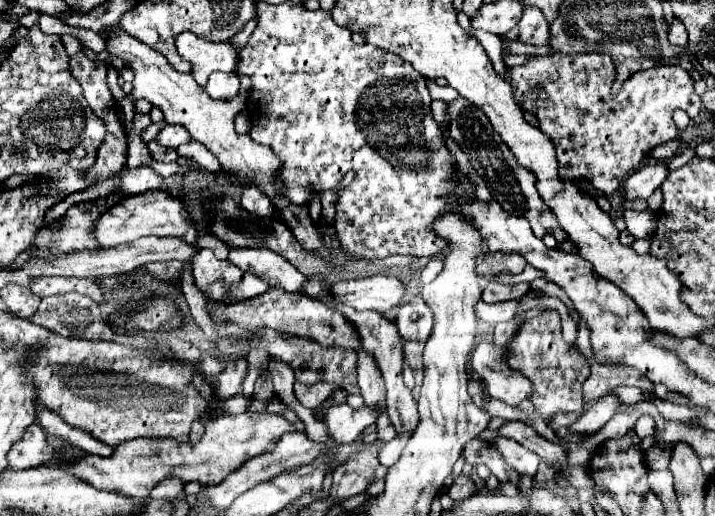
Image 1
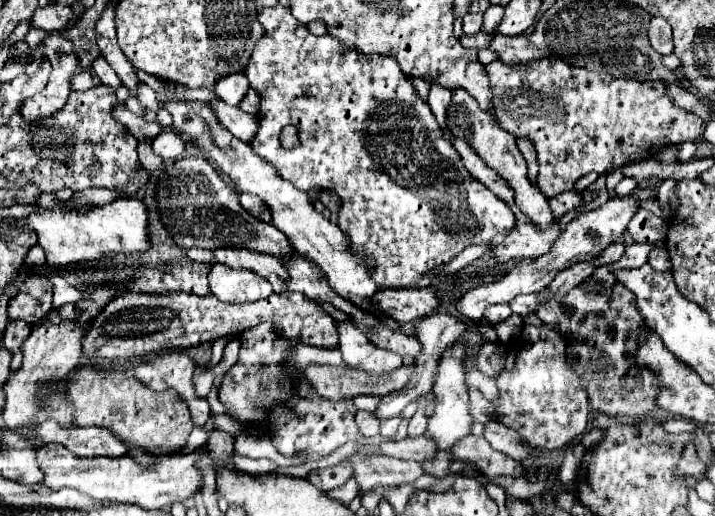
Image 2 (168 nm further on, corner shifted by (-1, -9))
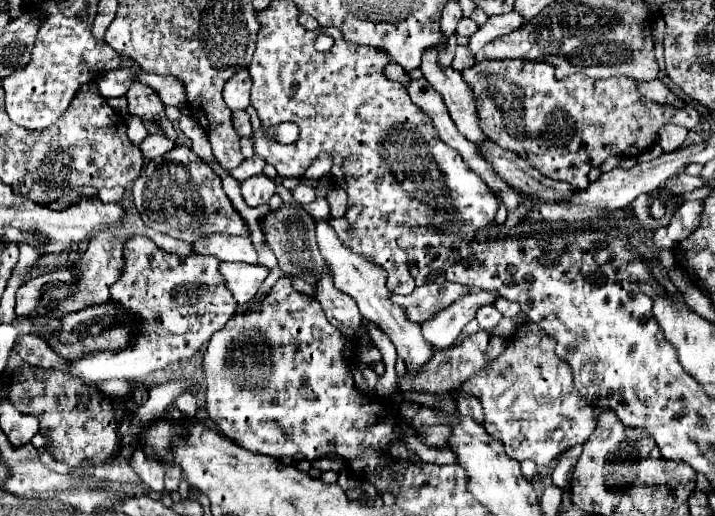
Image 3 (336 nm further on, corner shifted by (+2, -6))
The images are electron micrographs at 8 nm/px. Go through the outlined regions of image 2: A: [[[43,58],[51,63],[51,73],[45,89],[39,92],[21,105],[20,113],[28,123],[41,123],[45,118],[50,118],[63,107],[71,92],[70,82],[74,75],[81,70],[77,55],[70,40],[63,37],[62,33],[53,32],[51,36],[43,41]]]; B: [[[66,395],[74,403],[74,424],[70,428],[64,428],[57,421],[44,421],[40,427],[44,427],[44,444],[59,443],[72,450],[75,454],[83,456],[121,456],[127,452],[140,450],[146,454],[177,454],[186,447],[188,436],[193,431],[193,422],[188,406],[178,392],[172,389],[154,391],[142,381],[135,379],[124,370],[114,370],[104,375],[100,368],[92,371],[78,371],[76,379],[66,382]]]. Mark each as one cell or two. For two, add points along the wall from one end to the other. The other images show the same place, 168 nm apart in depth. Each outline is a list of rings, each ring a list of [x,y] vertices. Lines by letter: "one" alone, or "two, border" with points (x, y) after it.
A: one
B: two, border (75, 426), (92, 425), (107, 428), (126, 445), (129, 451)

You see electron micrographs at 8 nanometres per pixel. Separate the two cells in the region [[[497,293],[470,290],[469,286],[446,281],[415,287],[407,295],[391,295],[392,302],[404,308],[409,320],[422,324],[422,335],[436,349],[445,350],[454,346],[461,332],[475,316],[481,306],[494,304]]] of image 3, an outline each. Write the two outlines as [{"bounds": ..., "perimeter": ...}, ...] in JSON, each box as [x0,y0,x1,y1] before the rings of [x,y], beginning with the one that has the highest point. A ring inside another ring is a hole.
[{"bounds":[391,281,470,324],"perimeter":[[[446,281],[415,287],[407,295],[391,295],[392,302],[404,308],[409,320],[424,324],[436,317],[440,310],[452,306],[458,298],[470,294],[469,286]]]},{"bounds":[423,290,498,350],"perimeter":[[[471,290],[470,294],[458,298],[452,306],[440,310],[432,320],[424,322],[423,337],[439,350],[454,346],[465,326],[475,318],[477,309],[494,304],[498,297],[497,293]]]}]

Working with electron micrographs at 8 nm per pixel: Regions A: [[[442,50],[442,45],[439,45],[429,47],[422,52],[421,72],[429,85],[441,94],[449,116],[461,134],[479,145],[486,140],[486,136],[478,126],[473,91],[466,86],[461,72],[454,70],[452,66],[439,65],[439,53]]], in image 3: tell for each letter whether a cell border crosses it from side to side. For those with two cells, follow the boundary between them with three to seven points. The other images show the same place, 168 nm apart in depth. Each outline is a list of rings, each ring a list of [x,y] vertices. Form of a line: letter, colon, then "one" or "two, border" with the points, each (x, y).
A: one

